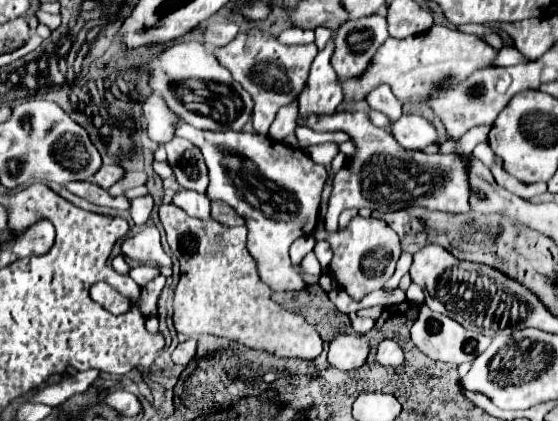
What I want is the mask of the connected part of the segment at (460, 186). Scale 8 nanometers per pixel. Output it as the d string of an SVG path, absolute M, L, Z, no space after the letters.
M340 111L326 117L310 117L298 119L298 125L306 125L314 131L346 131L358 147L358 155L350 159L352 165L344 165L338 175L334 177L334 191L328 203L328 213L324 217L324 227L328 233L338 229L338 215L348 207L368 207L368 209L382 209L382 211L398 211L402 207L420 205L426 209L448 211L448 213L466 213L472 211L470 207L470 179L466 179L466 161L454 153L450 155L428 155L422 151L422 157L414 151L398 147L394 135L386 133L386 129L378 129L370 123L366 113L360 111Z

